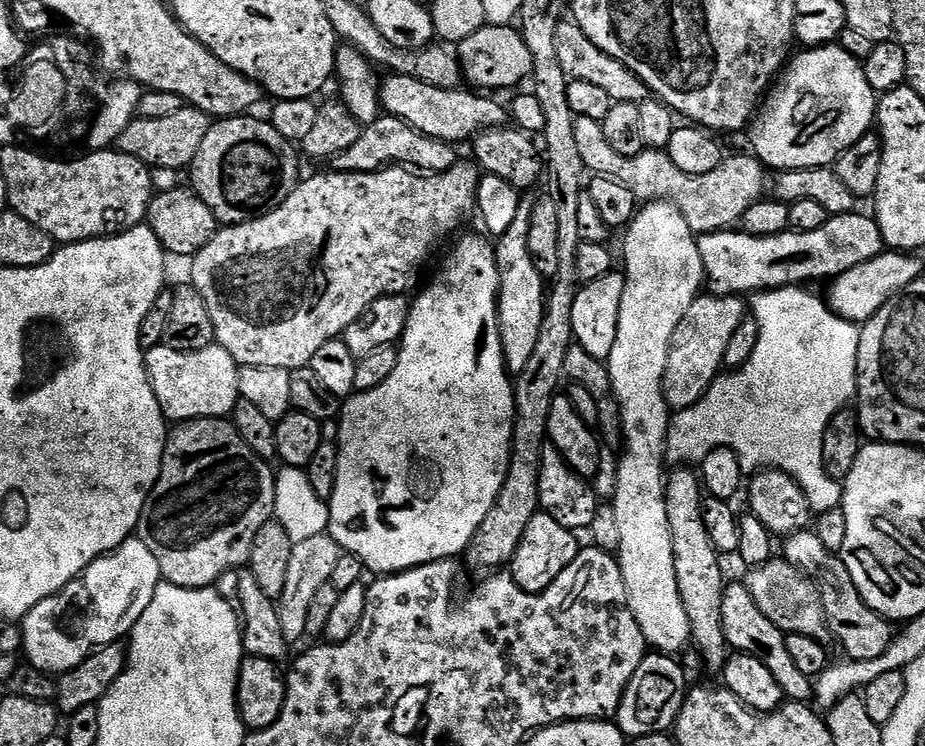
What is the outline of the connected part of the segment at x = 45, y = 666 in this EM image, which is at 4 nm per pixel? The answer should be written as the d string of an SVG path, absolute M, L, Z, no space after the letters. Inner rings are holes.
M129 538L112 552L98 557L84 575L72 580L61 592L38 602L22 621L25 656L31 667L63 674L74 670L97 648L123 641L142 618L154 590L162 583L158 558L139 538Z

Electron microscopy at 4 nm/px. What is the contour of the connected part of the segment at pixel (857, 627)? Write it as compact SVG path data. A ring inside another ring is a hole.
M815 531L796 532L783 541L783 559L789 560L795 568L806 573L816 581L820 589L822 606L828 615L828 630L838 643L844 647L846 656L851 660L869 660L886 654L894 637L893 621L879 616L862 598L858 586L854 586L850 570L846 570L843 559L835 552L828 552L822 541L816 537Z

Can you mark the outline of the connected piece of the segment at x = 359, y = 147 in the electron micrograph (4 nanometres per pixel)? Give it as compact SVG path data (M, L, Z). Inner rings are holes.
M382 114L373 122L361 127L358 142L350 146L342 154L338 154L331 162L331 167L337 172L378 172L389 166L403 166L421 174L445 172L458 162L457 149L444 140L430 138L414 126L402 122L402 118Z

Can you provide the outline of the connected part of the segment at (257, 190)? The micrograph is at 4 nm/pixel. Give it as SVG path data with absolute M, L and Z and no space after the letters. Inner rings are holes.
M245 114L243 116L225 116L223 118L217 119L215 123L212 125L212 129L206 134L206 139L202 141L202 146L198 146L198 154L194 158L194 162L192 163L190 169L190 175L192 175L192 184L190 183L191 191L195 192L198 198L202 198L202 202L206 202L206 206L210 206L210 210L214 214L214 218L219 222L221 225L227 226L229 224L245 224L246 222L250 222L251 220L257 220L258 218L262 218L266 214L270 214L274 211L278 206L282 206L282 202L286 202L286 198L290 198L290 194L296 189L296 185L300 183L302 179L302 173L300 173L300 160L301 157L298 155L296 157L296 152L294 149L293 141L287 140L286 138L282 138L282 134L278 134L278 130L274 130L274 126L267 120L255 120L255 115L252 114Z

